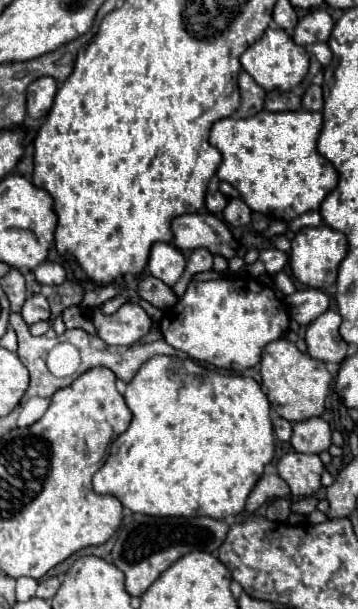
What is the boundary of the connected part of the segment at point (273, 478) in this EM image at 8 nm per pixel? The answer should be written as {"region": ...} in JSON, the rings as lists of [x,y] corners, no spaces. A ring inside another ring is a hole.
{"region":[[[265,473],[257,481],[255,489],[251,491],[251,495],[247,499],[247,505],[245,505],[245,511],[253,513],[253,511],[257,511],[263,505],[265,499],[269,499],[269,497],[287,497],[289,493],[291,491],[289,491],[287,483],[283,483],[283,479],[279,479],[277,473],[271,473],[271,475]]]}

